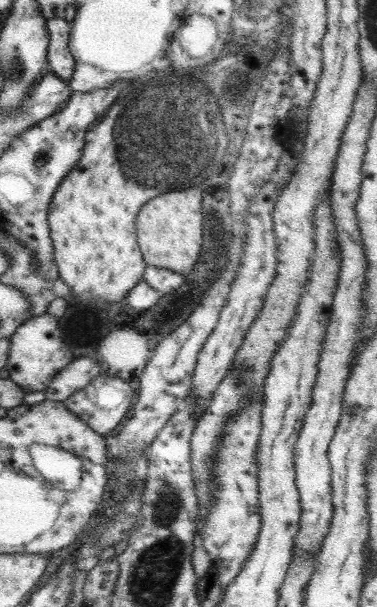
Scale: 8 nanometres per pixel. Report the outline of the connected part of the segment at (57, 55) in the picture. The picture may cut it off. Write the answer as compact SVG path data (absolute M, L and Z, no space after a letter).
M62 18L47 20L49 32L48 63L52 74L67 82L72 77L76 61L69 49L71 24Z

